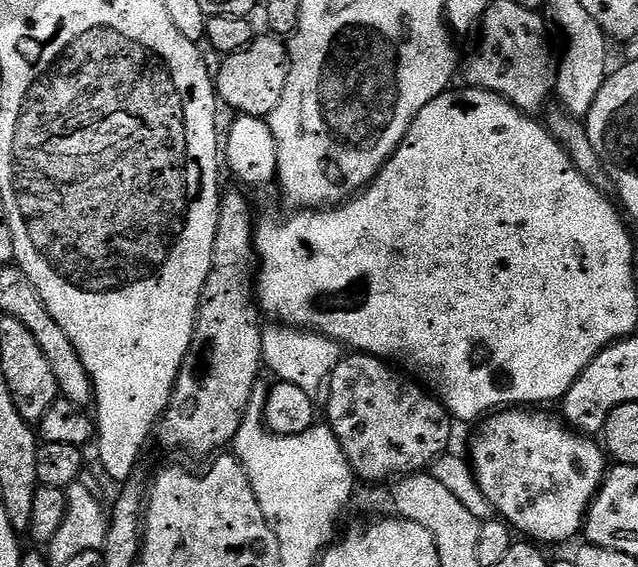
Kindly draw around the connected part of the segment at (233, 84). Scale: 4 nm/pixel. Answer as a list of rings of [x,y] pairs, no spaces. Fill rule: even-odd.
[[[275,35],[257,36],[237,53],[229,53],[223,58],[220,70],[215,70],[214,84],[217,98],[233,109],[233,114],[245,117],[267,119],[274,107],[282,103],[282,91],[286,91],[288,78],[288,50],[285,42]]]

